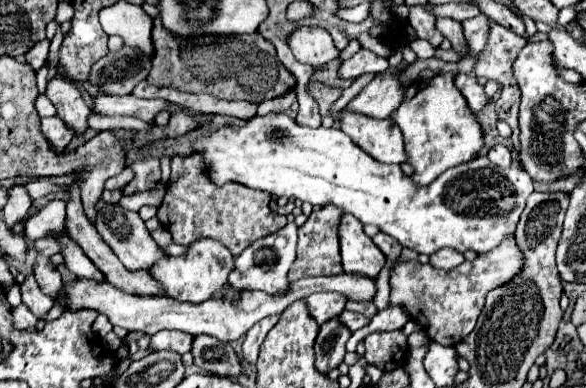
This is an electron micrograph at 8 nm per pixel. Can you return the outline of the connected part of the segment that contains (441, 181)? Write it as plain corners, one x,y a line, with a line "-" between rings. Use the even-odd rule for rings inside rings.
267,114
247,120
245,126
227,126
193,142
193,150
205,156
205,166
211,172
215,184
229,180
245,184
255,190
269,192
275,198
297,198
315,206
335,204
343,212
353,214
361,224
379,226
381,232
397,238
401,246
413,248
419,254
433,254
445,246
459,252
475,250
477,254
495,248
507,234
515,232
519,214
525,208
525,200
533,192
533,180
523,168
499,168
489,162
487,156
477,156
471,162
455,166
443,172
427,188
417,186
403,174
397,164
381,164
365,154
347,134
339,128
309,128
301,126
289,114

